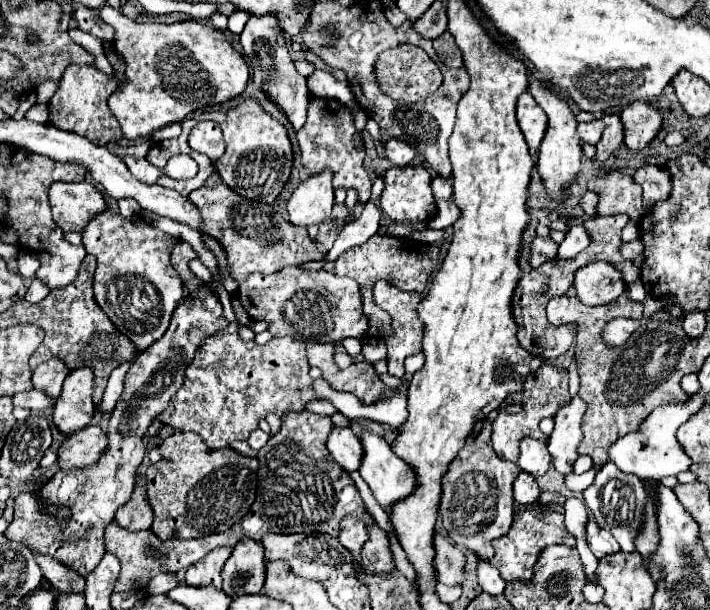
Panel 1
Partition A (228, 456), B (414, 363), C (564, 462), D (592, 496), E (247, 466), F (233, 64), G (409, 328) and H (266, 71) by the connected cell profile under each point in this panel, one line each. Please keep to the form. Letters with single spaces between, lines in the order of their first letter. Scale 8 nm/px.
A E
B
C
D
F
G
H

